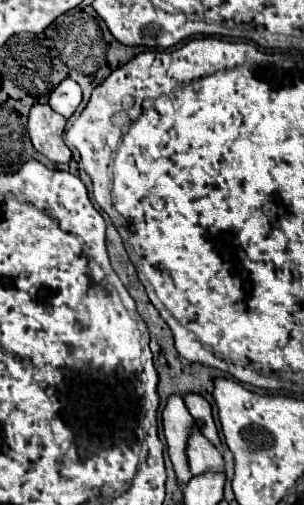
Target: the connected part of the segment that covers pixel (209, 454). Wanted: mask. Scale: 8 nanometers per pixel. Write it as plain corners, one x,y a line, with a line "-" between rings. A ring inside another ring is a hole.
196,424
194,428
190,428
190,440
186,444
186,458
188,458
188,466
192,474
202,474
208,470
224,468
222,454
218,452
216,446
210,444
210,440
206,440
206,436
202,436
202,430

